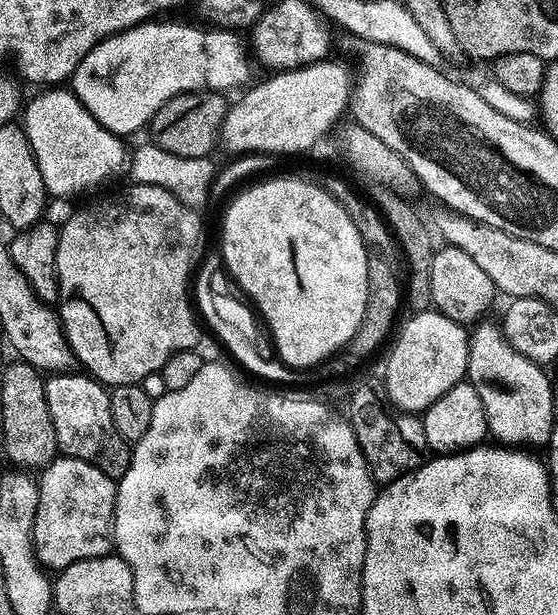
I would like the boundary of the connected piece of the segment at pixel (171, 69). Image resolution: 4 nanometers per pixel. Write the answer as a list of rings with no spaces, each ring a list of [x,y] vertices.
[[[157,17],[152,21],[136,23],[135,26],[128,27],[126,31],[121,31],[117,35],[109,35],[102,43],[95,45],[95,49],[91,49],[91,53],[87,53],[87,57],[83,57],[83,61],[79,61],[79,65],[75,69],[75,73],[71,80],[72,92],[76,95],[78,101],[100,121],[102,126],[106,127],[107,130],[113,132],[115,135],[126,137],[126,135],[135,134],[140,127],[148,128],[150,124],[152,124],[155,113],[159,113],[159,109],[163,109],[163,105],[167,105],[167,101],[171,101],[176,95],[189,95],[192,91],[230,93],[229,91],[235,90],[236,87],[242,86],[241,88],[244,88],[246,84],[254,78],[254,76],[252,77],[253,71],[249,68],[249,55],[245,52],[245,43],[237,36],[240,34],[238,34],[236,30],[230,29],[225,25],[216,25],[217,27],[200,27],[197,23],[180,23],[177,19],[169,18],[173,17]]]

